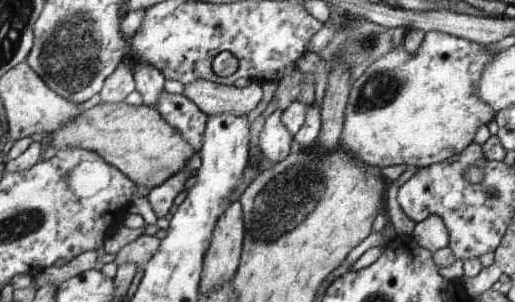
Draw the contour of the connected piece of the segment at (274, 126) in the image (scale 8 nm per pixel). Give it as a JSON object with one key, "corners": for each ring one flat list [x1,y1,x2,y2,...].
{"corners":[[277,109,265,119,258,141,260,153,273,164,286,159,286,156,290,154,293,139,280,117,282,117,282,111]]}

